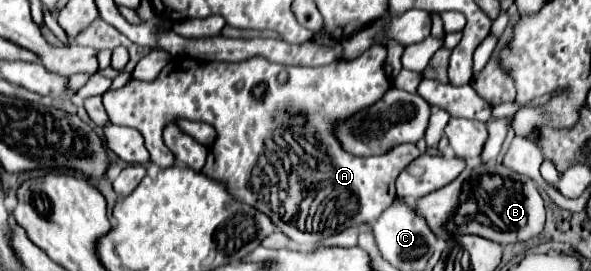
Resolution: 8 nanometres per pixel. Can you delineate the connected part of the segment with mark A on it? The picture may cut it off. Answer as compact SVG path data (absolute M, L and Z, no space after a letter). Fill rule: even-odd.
M383 19L343 41L341 59L325 65L325 69L275 65L261 55L237 63L209 61L191 69L165 65L153 81L131 79L127 85L107 91L103 105L112 124L133 127L145 137L151 163L157 163L161 169L171 167L175 161L163 143L163 125L187 119L215 127L221 141L215 141L209 149L203 173L227 183L235 199L267 213L277 229L293 243L313 247L319 239L341 233L353 225L373 223L393 203L397 175L421 155L415 143L403 143L385 155L355 157L345 153L335 135L339 123L345 123L355 113L377 103L377 99L389 91L391 79L402 69L401 55L405 46L375 43L375 33L381 31L379 25L383 25L381 21ZM277 167L281 167L283 173L291 169L299 177L299 181L295 181L299 185L281 187L279 181L291 179L289 175L281 175ZM311 181L321 183L321 187L315 189L307 185Z

